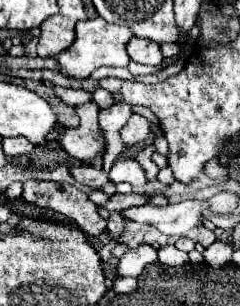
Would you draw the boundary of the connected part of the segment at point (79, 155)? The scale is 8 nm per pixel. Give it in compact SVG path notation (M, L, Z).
M89 101L83 105L75 105L75 111L81 119L81 125L77 129L65 129L63 133L59 133L57 141L73 159L89 161L99 153L105 153L107 147L97 123L99 107L95 101Z

